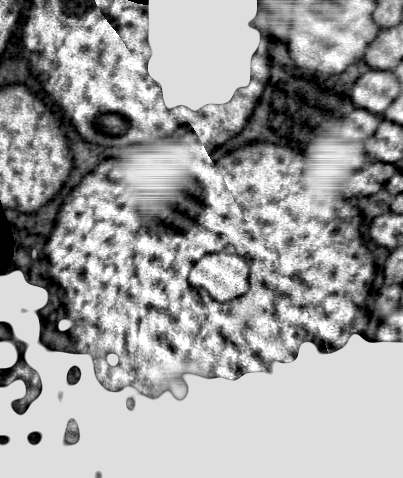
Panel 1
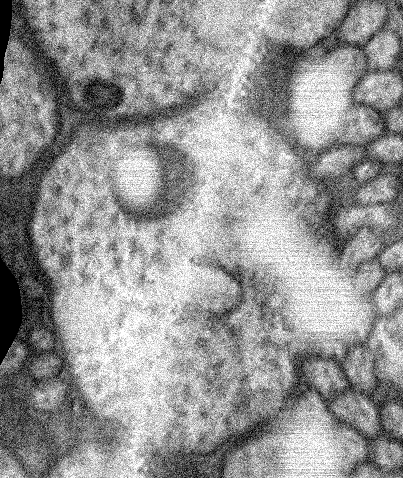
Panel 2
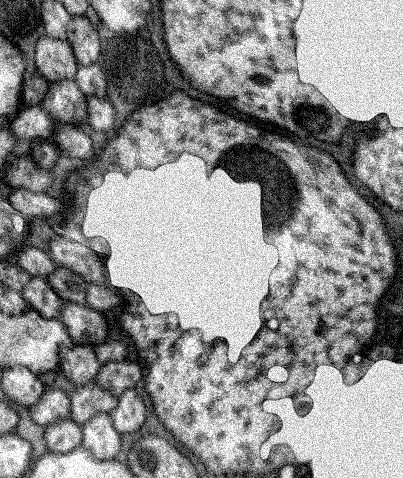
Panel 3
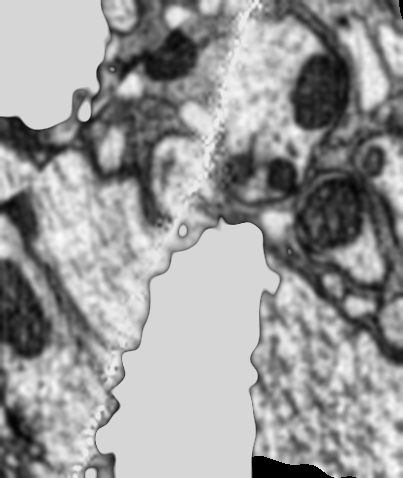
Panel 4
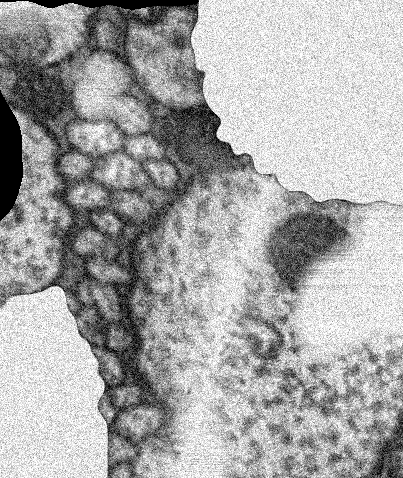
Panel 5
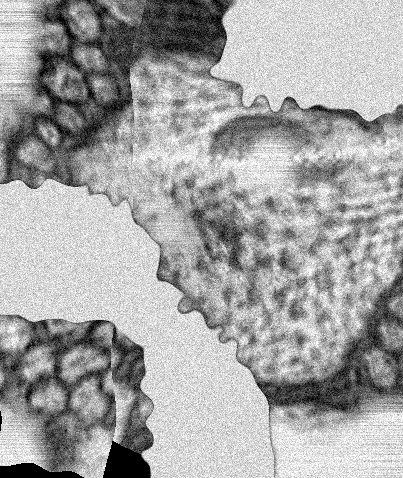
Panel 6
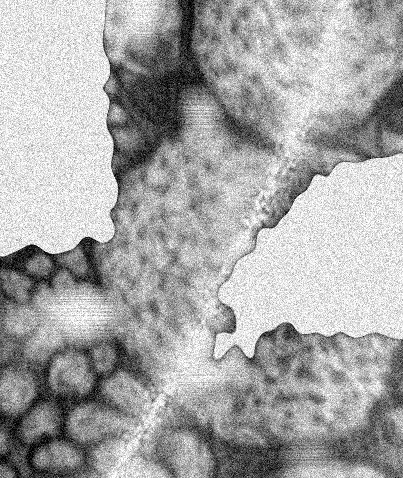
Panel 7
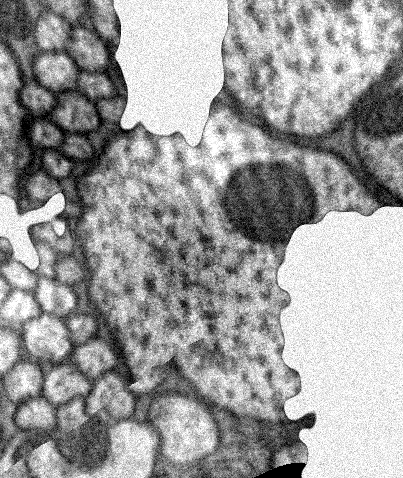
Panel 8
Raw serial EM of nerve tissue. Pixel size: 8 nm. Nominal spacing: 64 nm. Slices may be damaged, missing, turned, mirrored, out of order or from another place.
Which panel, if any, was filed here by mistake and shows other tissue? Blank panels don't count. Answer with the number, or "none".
4

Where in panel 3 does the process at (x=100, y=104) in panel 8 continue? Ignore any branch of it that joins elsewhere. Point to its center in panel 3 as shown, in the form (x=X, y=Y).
(x=101, y=116)

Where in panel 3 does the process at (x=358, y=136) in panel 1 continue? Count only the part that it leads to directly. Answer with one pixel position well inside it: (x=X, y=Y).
(x=89, y=80)

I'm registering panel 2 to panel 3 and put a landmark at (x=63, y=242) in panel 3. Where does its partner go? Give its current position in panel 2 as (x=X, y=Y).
(x=373, y=233)

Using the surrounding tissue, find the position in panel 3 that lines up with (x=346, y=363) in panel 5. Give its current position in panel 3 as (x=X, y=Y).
(x=290, y=319)

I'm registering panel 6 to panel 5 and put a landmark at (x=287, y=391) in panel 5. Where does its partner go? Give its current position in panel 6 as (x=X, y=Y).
(x=259, y=292)

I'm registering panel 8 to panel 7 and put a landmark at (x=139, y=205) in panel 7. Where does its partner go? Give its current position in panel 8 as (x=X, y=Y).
(x=127, y=180)

